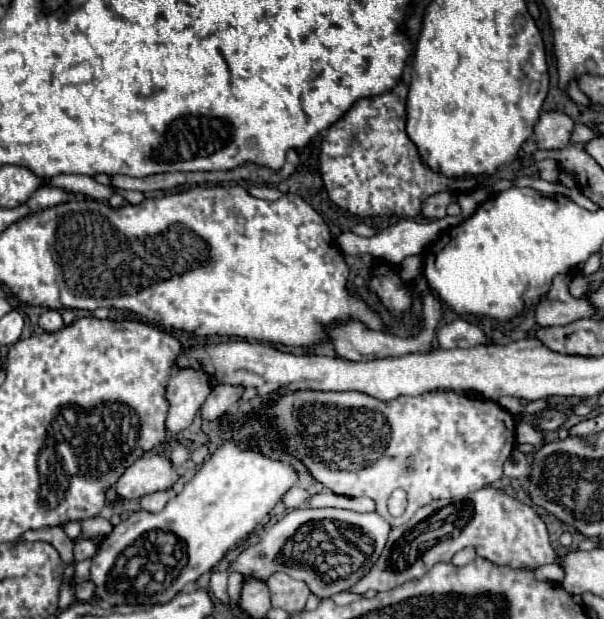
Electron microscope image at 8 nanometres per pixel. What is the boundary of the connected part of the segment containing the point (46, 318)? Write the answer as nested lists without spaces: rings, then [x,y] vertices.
[[[45,309],[39,317],[39,327],[49,331],[49,333],[55,333],[63,327],[63,319],[59,315],[59,311],[53,311],[53,309]]]

